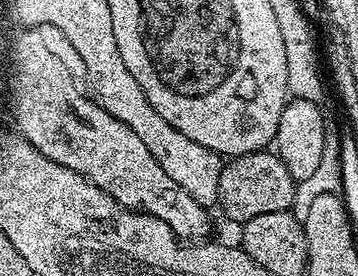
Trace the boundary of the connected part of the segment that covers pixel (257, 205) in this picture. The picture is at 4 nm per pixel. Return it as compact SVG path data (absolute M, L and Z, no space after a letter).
M269 150L234 156L222 167L217 183L217 204L229 220L238 220L243 226L259 214L287 212L293 206L295 181L281 157Z

